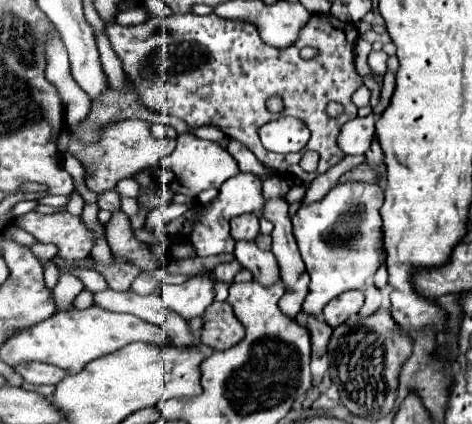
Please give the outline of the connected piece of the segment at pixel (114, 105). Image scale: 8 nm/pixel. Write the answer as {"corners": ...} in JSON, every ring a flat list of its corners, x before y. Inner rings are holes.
{"corners":[[131,81,125,83,125,87,121,91,113,89,109,85,109,89,105,93,101,93,101,97,97,101,93,101,91,111,83,123,81,129,81,137,85,137,85,141,93,141,95,139,95,131,107,123,113,121,123,121,123,119,143,119,147,123,177,123,171,117,163,117,157,111,145,109,145,105,139,103,139,93,135,89,135,85]]}

